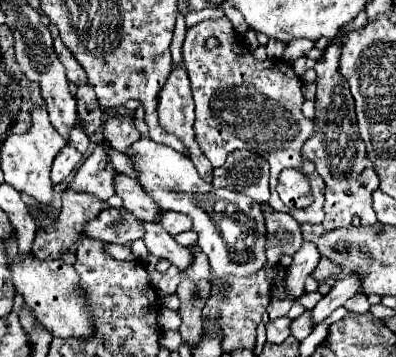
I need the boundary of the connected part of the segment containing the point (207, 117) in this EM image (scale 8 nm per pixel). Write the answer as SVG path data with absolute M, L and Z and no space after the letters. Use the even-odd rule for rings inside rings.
M227 17L203 21L203 23L187 29L185 43L183 43L183 63L185 63L185 69L189 73L191 91L193 91L193 99L195 99L195 115L197 115L195 117L195 137L199 141L201 151L211 161L211 165L221 167L233 149L251 149L251 151L263 155L271 165L271 199L269 199L269 205L275 211L291 213L299 223L321 223L323 221L323 189L325 189L325 183L323 183L323 179L319 179L315 165L311 161L303 159L303 155L301 155L301 147L307 141L307 137L313 135L315 123L313 123L313 119L303 117L303 113L301 113L301 105L305 101L303 93L301 93L303 83L297 77L297 73L293 71L291 63L271 61L271 59L255 61L251 57L251 51L247 49L247 45L239 37L235 37L233 25ZM207 37L217 37L219 45L215 49L205 49ZM285 167L299 169L309 179L311 193L313 193L311 207L289 209L279 199L279 195L275 193L279 173Z

